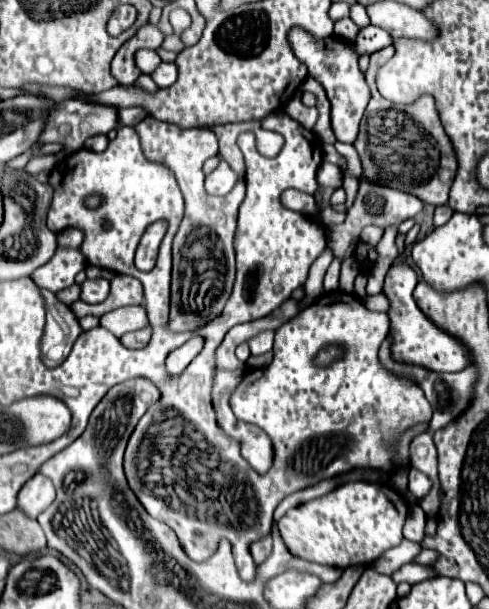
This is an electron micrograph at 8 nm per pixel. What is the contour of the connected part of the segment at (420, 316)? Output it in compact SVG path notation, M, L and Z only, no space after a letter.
M393 267L389 275L385 277L385 289L383 293L387 295L391 303L391 331L393 331L393 357L401 357L405 363L415 363L423 365L433 371L461 371L473 363L473 353L469 347L455 335L449 335L441 327L437 327L415 303L413 299L413 289L417 283L417 275L411 267Z

